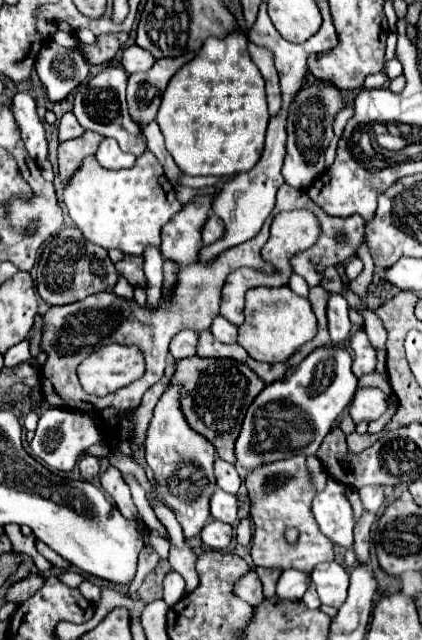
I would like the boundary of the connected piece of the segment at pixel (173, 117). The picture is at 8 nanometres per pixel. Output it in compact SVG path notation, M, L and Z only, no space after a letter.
M241 26L225 38L207 38L197 56L169 80L157 112L167 150L189 176L235 176L249 172L263 152L269 122L265 80L247 52Z

